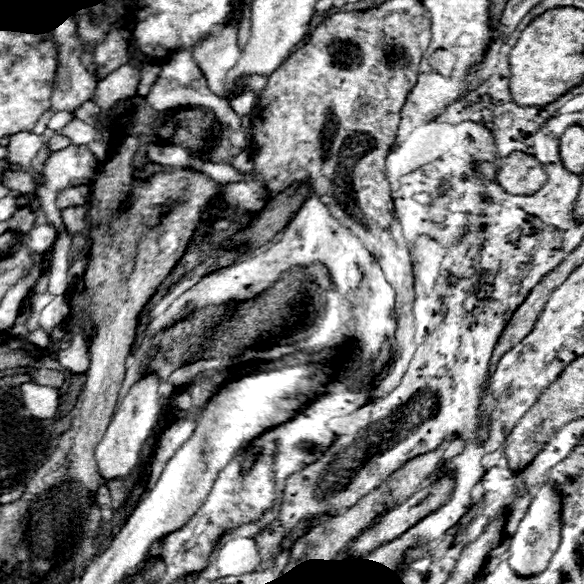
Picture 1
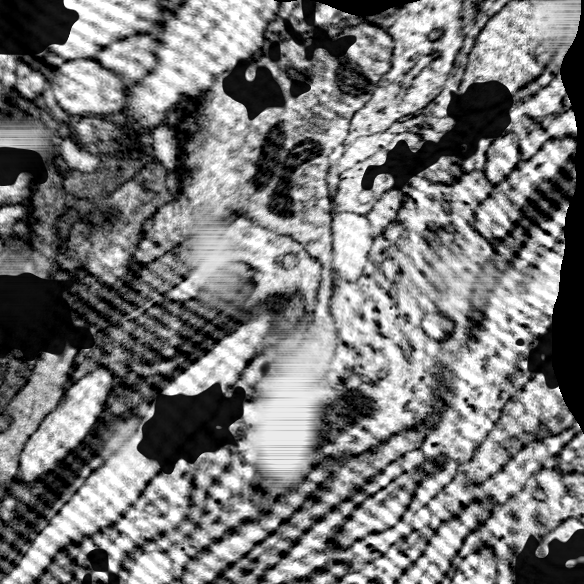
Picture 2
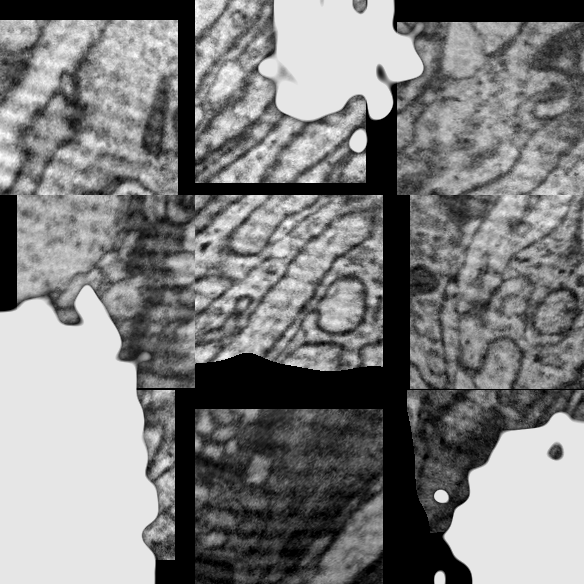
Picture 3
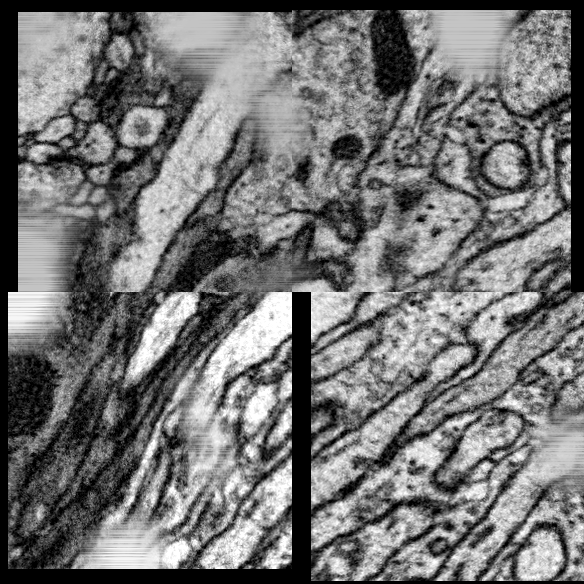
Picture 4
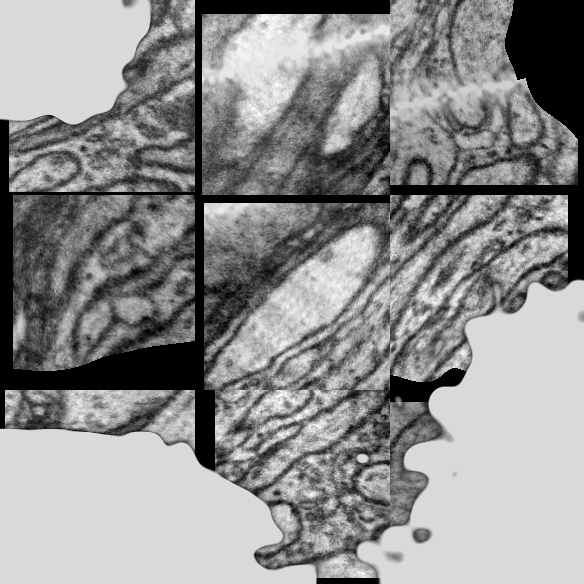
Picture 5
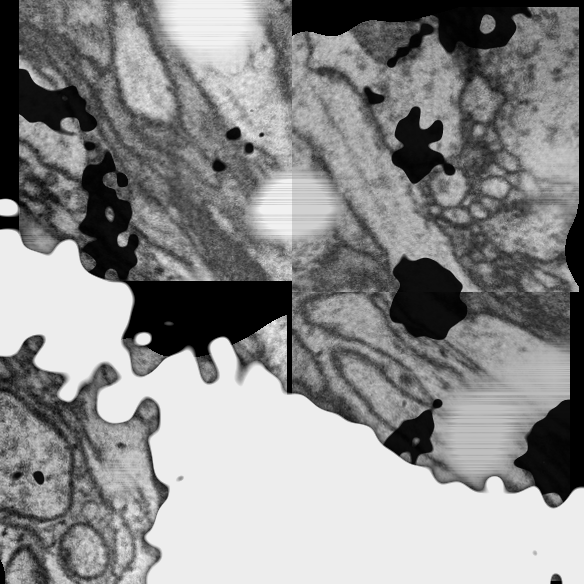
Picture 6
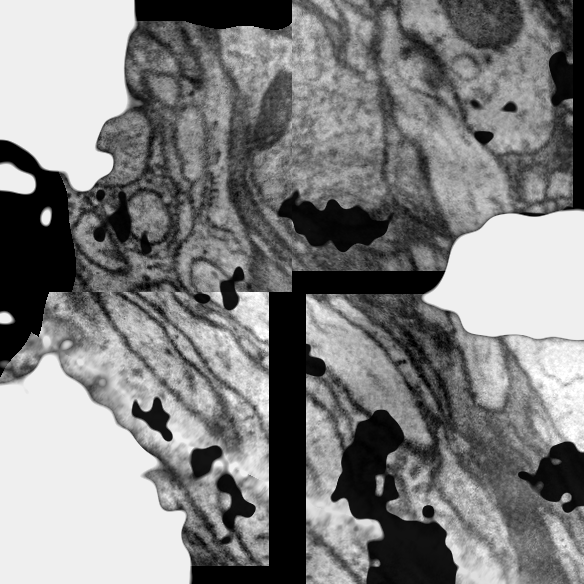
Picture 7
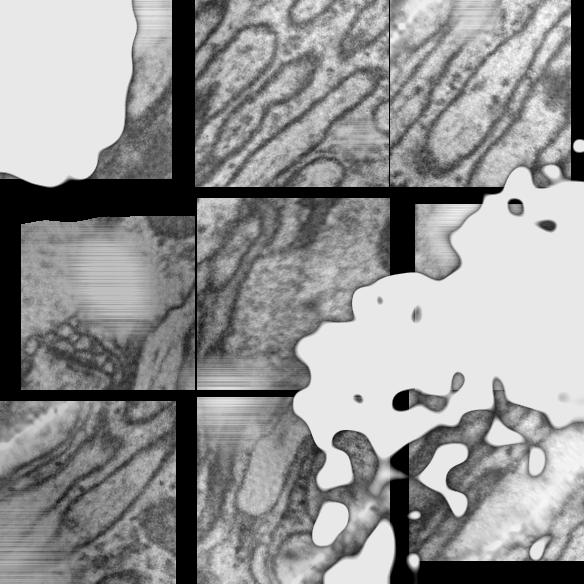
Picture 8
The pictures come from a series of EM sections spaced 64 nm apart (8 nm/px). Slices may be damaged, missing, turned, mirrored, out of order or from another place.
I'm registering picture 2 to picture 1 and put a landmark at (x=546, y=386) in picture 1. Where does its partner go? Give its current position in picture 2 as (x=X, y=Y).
(x=511, y=403)

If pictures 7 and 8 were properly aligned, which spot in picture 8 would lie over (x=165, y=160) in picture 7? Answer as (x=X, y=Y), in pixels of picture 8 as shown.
(x=288, y=498)

